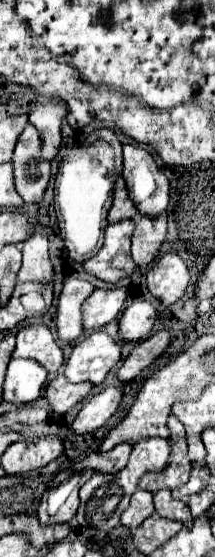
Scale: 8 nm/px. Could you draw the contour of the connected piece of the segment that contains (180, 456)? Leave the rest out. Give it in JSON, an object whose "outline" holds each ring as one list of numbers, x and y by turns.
{"outline":[[170,415,168,417,168,429,170,429,170,445,172,445,172,457,168,459,168,465,164,473,148,473,140,479,140,487,148,491,160,491,160,489,174,489,188,481,192,463,188,461,188,449,186,449,186,433,184,425]]}

